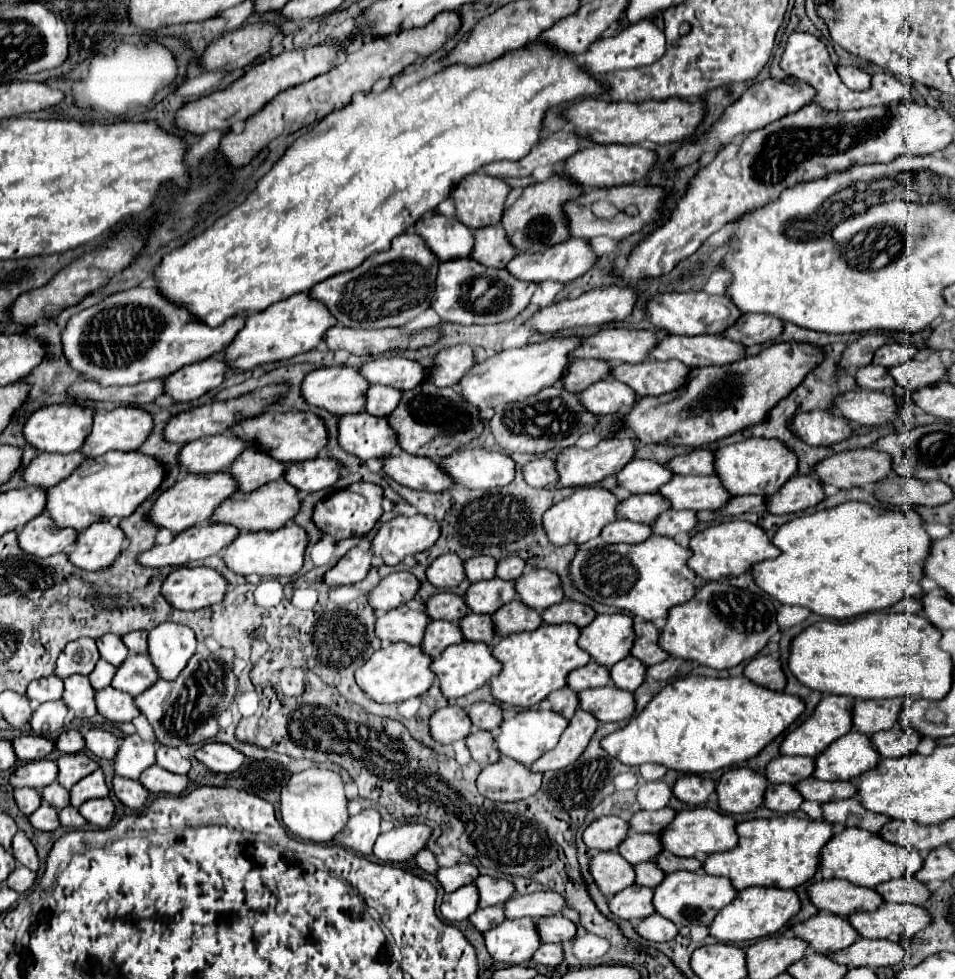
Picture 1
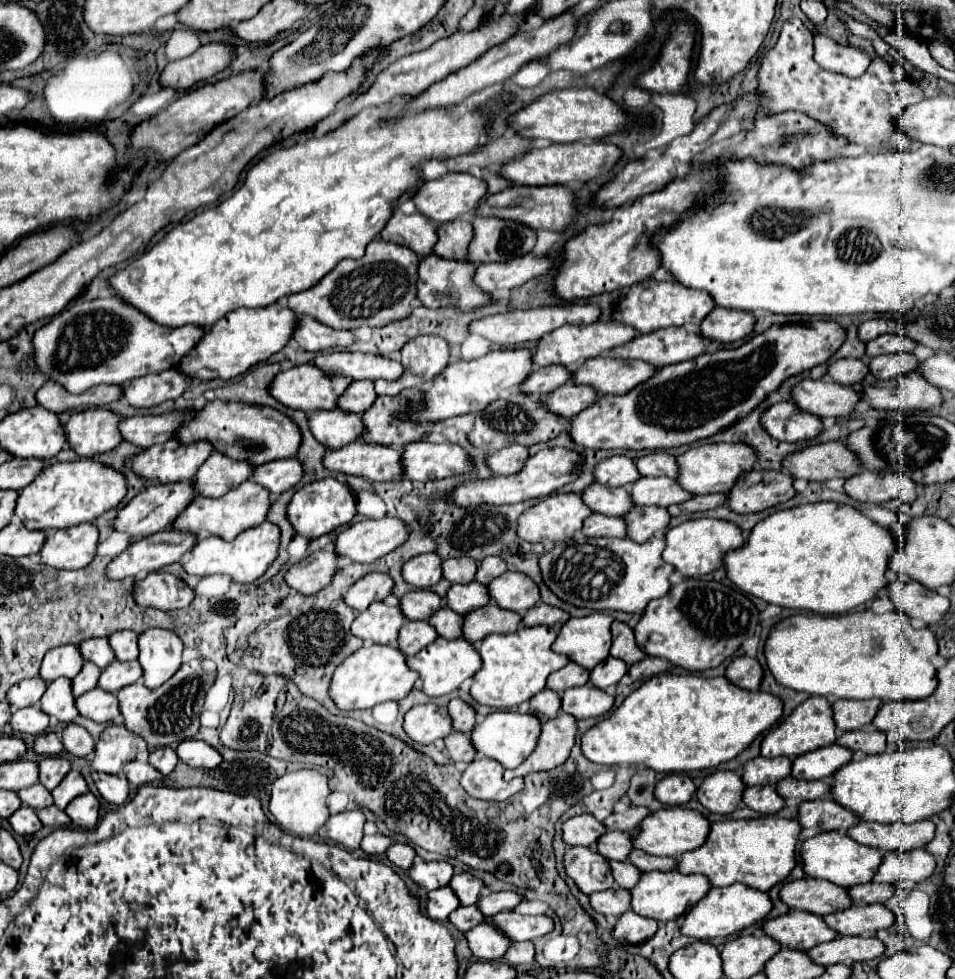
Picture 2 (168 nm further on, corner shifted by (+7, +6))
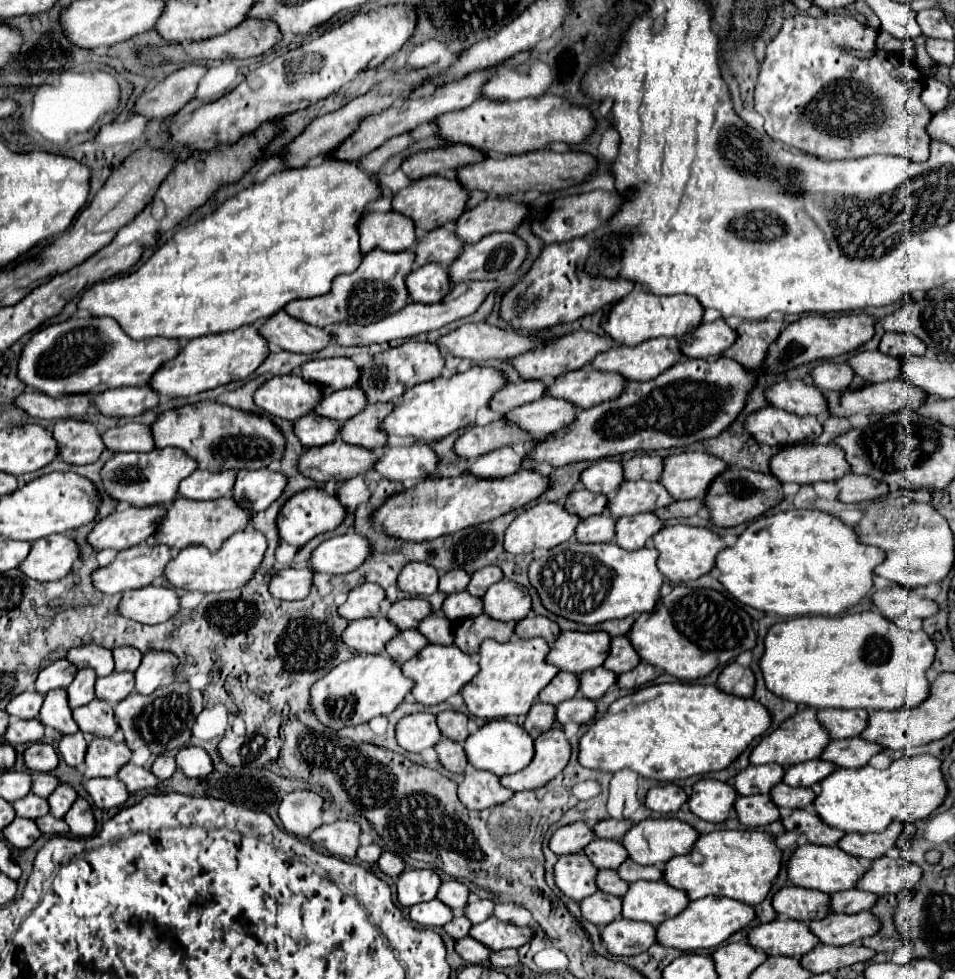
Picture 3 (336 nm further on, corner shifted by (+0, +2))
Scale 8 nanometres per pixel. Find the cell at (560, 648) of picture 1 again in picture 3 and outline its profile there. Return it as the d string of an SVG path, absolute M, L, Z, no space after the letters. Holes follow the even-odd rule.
M516 638L510 642L496 642L496 640L484 640L480 646L480 672L462 688L464 702L468 710L478 716L478 718L506 718L506 716L520 716L530 710L534 700L538 698L540 690L550 684L550 680L560 672L558 666L552 666L546 662L546 656L550 652L550 646L542 638L532 638L532 640L522 640Z

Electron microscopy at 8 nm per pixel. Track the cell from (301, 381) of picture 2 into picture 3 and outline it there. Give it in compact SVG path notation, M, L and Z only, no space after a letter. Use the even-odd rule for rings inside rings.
M298 374L274 376L254 394L254 402L272 416L288 418L292 422L300 416L312 414L320 394L316 394L316 384L306 382Z

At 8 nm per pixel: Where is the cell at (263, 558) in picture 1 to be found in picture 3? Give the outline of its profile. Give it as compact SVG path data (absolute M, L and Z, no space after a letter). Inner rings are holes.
M246 528L230 536L230 540L226 540L216 554L210 554L208 548L202 548L202 546L190 546L190 548L178 550L174 558L168 562L164 576L170 580L172 586L184 588L184 590L200 590L200 592L236 590L256 574L256 570L264 560L266 548L268 548L266 536L262 532L256 532L254 528Z

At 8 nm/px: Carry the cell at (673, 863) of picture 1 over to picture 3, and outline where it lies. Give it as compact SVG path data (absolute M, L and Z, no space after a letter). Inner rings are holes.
M630 858L618 868L618 874L626 882L636 882L636 880L662 880L662 868L658 868L658 866L642 866L642 864L636 864Z

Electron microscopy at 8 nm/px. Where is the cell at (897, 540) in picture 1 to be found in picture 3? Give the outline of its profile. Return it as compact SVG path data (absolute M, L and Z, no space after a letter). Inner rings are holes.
M790 510L752 522L738 542L716 556L718 580L740 602L780 616L838 616L858 606L874 586L874 568L886 560L882 548L864 544L858 532L822 510Z

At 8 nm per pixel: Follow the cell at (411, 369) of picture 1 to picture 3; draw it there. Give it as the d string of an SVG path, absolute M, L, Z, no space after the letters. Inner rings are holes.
M322 358L310 360L300 366L302 378L306 382L316 382L322 386L330 386L332 390L342 390L356 386L360 380L360 370L350 358Z

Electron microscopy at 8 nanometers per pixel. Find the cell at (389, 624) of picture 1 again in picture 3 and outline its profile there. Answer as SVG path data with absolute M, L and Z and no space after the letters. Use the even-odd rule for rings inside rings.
M386 616L362 618L348 624L348 628L344 630L344 642L358 652L382 654L386 650L386 644L396 634L398 634L396 624L386 620Z

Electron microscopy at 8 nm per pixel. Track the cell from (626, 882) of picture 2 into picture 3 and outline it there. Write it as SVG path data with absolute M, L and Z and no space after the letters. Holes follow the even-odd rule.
M600 870L596 876L596 884L602 892L614 894L614 896L624 896L628 892L628 882L620 878L620 874L616 870Z

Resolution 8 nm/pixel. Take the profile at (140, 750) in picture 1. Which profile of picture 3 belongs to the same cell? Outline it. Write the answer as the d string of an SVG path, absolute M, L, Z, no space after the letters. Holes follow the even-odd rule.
M96 738L86 750L86 778L96 776L116 776L118 770L130 762L132 750L124 742L114 742L110 738Z

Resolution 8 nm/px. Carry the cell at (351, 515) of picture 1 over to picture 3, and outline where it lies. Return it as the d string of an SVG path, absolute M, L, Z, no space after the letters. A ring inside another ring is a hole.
M308 488L304 492L298 492L288 500L278 514L278 530L282 542L294 544L294 546L304 546L310 542L314 536L332 532L336 530L346 518L346 508L340 504L340 500L334 494L328 494L324 488Z

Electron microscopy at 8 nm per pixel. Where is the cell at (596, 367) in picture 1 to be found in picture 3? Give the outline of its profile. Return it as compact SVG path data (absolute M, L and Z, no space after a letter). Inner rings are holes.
M519 378L512 384L508 384L506 388L502 388L502 392L494 394L494 400L490 402L490 408L500 412L500 414L508 414L510 410L514 410L522 404L530 404L534 400L540 400L546 394L546 390L548 388L540 380Z

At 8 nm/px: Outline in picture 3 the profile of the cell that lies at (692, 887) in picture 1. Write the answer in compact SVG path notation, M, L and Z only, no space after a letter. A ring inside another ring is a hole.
M664 880L658 882L634 882L628 894L622 898L622 916L628 920L642 920L658 926L678 916L690 904L688 892L668 886Z

